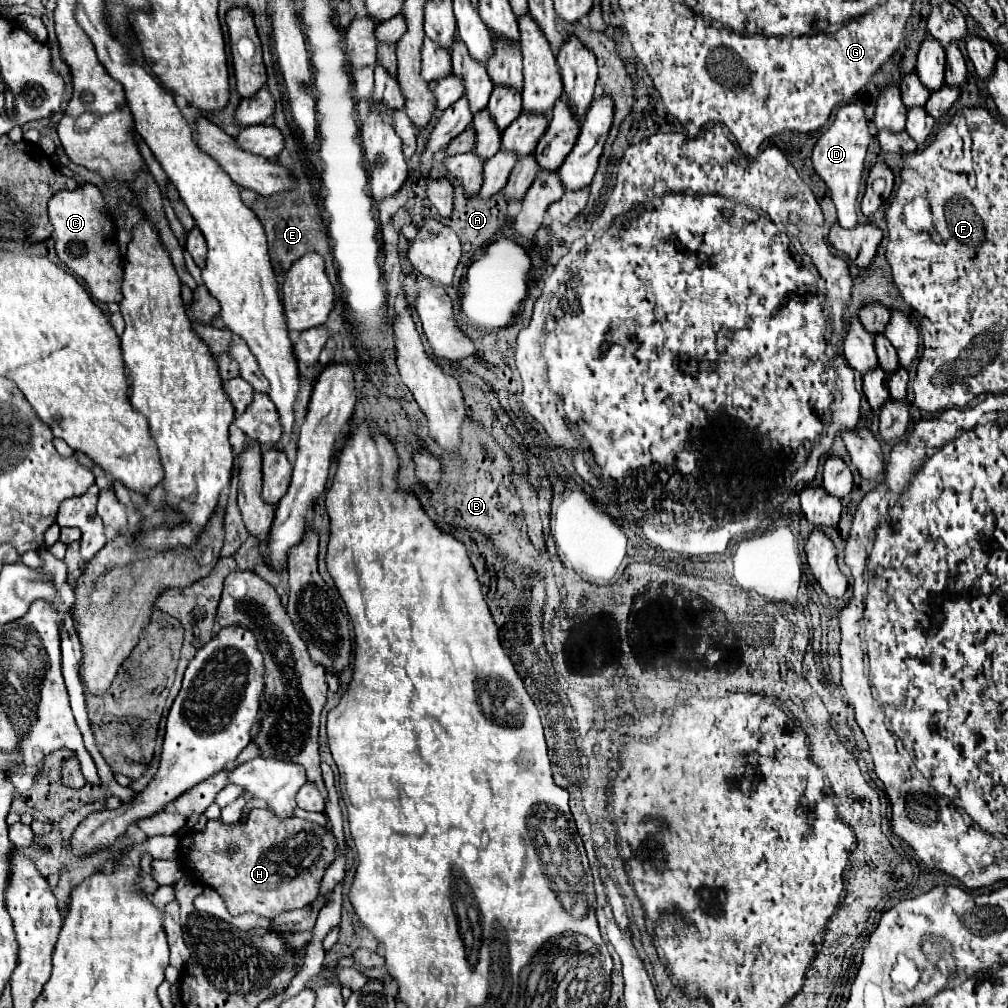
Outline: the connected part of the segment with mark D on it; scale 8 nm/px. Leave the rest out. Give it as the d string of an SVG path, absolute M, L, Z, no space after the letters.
M847 103L837 111L831 127L817 139L817 143L813 147L813 167L815 167L817 175L829 187L831 199L837 207L839 225L845 229L851 229L857 225L857 195L859 195L859 187L861 187L863 161L865 161L869 141L871 141L871 135L867 129L867 119L865 119L863 107L859 103Z

